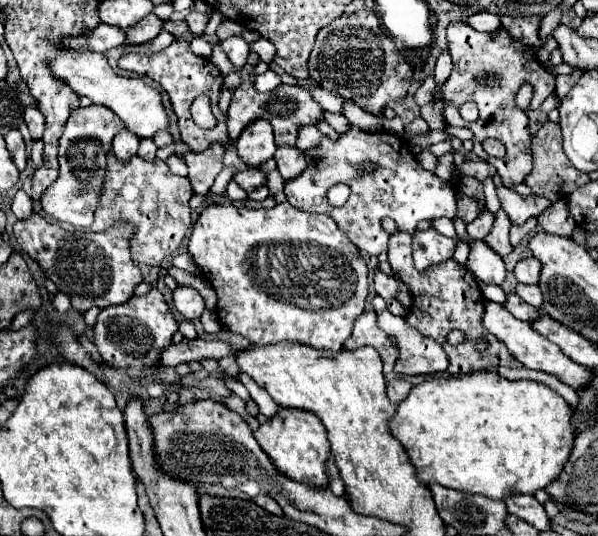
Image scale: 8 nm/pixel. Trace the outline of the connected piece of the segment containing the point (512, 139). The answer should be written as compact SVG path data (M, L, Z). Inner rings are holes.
M461 19L459 23L447 27L447 41L449 41L449 53L451 53L451 59L453 59L453 73L449 75L447 83L443 85L443 91L435 95L435 97L439 97L439 99L445 99L445 101L447 101L447 107L445 107L445 119L447 119L447 123L453 125L453 127L469 127L469 129L475 133L475 137L473 137L473 151L477 153L479 159L491 163L491 165L497 169L497 173L501 175L505 187L523 183L525 177L527 177L527 173L531 173L531 169L533 169L533 161L531 161L531 135L529 135L529 119L527 119L525 111L517 109L517 105L515 105L515 93L517 93L517 89L519 89L523 83L531 83L533 89L535 89L535 95L533 95L533 99L531 99L531 109L539 109L539 105L555 91L555 75L547 73L547 71L541 67L541 63L537 61L535 51L533 51L531 47L527 47L527 45L523 45L523 43L519 43L519 41L513 41L513 39L507 35L507 31L505 31L503 27L501 27L501 31L499 31L497 37L489 37L487 33L475 31L471 25L467 25L467 23ZM465 101L475 101L477 107L479 107L479 119L477 119L475 123L463 121L461 115L459 115L459 111L457 111L459 105L465 103ZM489 137L499 139L499 141L507 147L507 155L505 155L503 159L489 157L489 155L483 151L483 145L481 145L481 143L483 143L485 139L489 139Z

